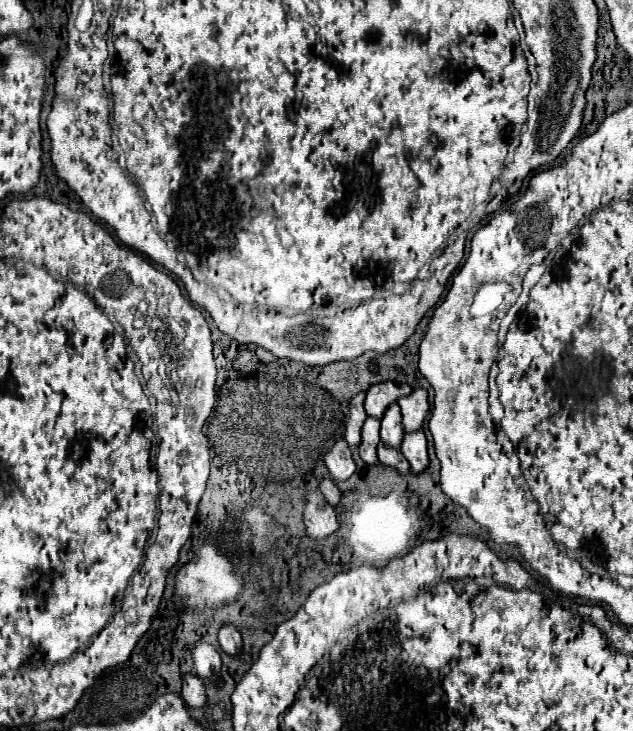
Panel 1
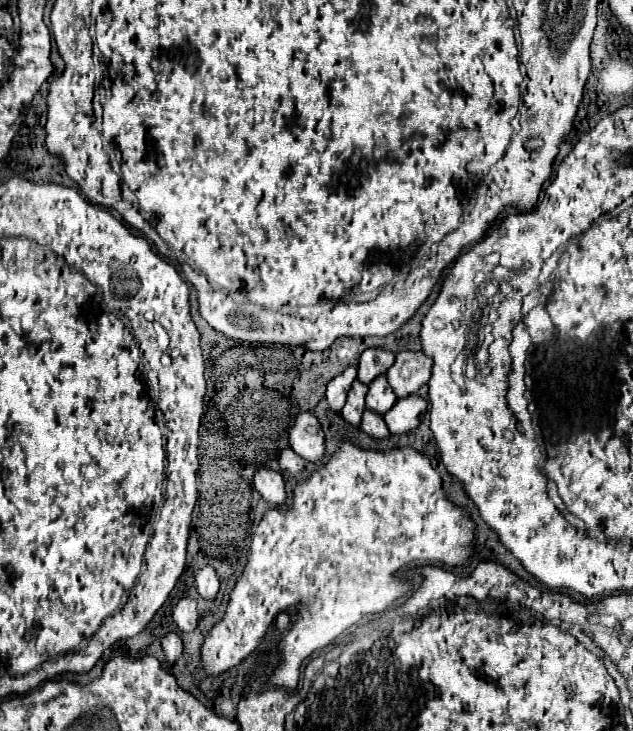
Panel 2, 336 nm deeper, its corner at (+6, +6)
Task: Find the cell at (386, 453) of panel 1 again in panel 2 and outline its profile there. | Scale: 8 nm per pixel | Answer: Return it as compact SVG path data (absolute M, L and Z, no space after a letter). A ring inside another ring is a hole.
M370 410L364 412L360 430L364 430L364 432L366 432L368 436L372 436L372 438L388 438L388 436L390 436L390 432L388 432L388 428L386 428L386 424L384 424L384 418L382 418L380 414L370 412Z

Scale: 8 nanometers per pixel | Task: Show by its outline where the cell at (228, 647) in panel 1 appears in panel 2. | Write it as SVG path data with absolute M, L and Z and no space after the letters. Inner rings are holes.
M204 566L198 576L196 576L196 586L198 586L198 594L206 600L214 600L218 590L220 590L220 580L216 576L216 572L210 566Z

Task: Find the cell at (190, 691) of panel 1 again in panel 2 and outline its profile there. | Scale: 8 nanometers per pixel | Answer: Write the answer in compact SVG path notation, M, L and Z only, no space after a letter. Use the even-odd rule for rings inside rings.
M170 632L170 634L162 640L162 648L164 648L164 654L166 654L168 664L174 664L174 662L182 656L182 650L184 650L180 636L174 634L174 632Z

